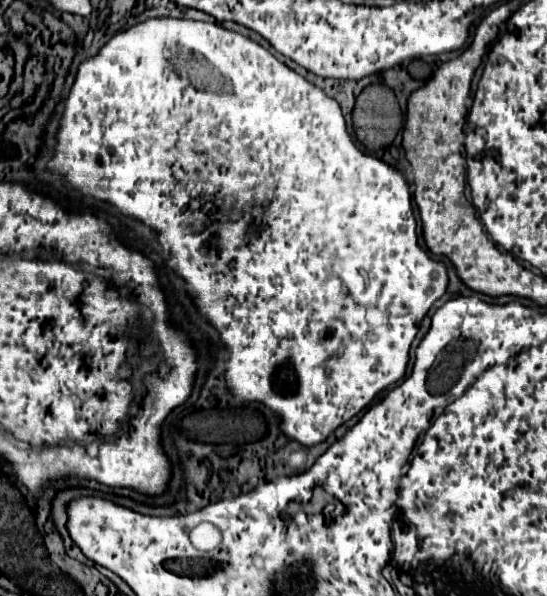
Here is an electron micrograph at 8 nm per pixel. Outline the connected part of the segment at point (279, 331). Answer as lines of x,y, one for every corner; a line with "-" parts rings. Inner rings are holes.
152,18
142,24
136,24
130,30
118,32
100,50
98,56
86,60
78,68
74,86
70,90
70,96
64,100
64,106
66,110
60,120
58,148
56,156
48,166
48,172
64,180
68,188
106,200
114,204
120,212
142,220
148,228
158,232
162,244
173,243
164,265
185,280
188,284
187,291
195,305
224,338
228,348
226,386
234,398
242,402
256,400
266,404
282,416
282,430
288,438
304,446
312,446
325,441
339,426
352,416
356,416
360,410
364,410
384,388
404,378
410,344
418,334
418,322
426,316
430,306
446,292
448,274
446,266
440,260
430,258
428,252
424,252
418,246
416,218
406,178
396,168
388,166
386,162
370,154
366,156
356,148
356,144
352,144
352,138
346,132
344,116
334,98
330,98
323,90
298,76
280,60
276,60
260,44
238,32
230,32
216,24
196,20
-
246,164
254,168
256,176
250,174
-
278,172
296,172
298,178
284,180
278,178
-
244,176
252,180
256,178
254,184
260,186
266,180
266,184
270,186
260,192
246,192

